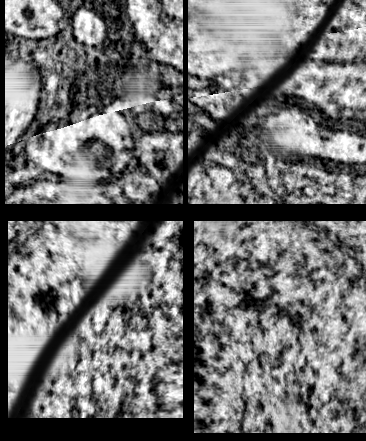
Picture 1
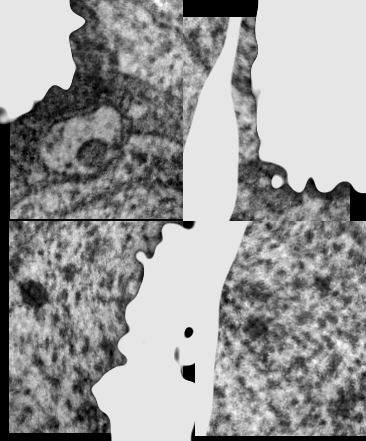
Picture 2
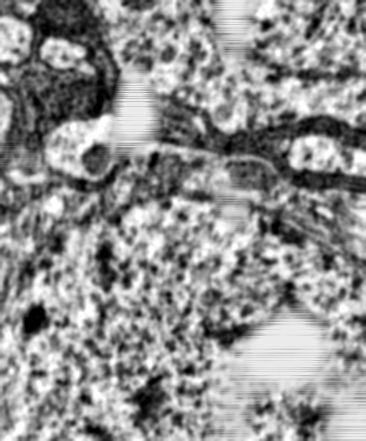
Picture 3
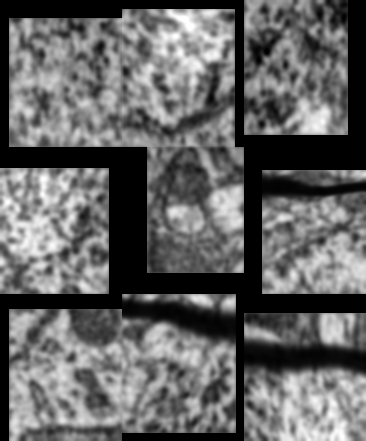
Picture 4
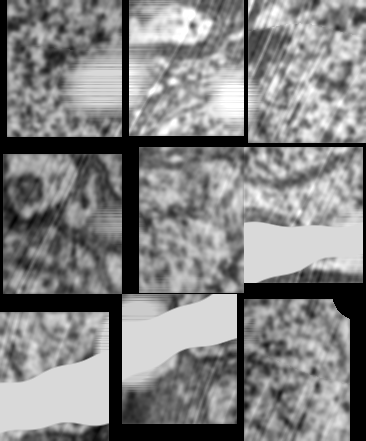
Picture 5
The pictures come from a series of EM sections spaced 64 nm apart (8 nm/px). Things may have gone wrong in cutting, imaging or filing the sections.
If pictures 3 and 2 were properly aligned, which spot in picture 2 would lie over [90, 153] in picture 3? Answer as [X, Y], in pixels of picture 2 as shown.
[87, 149]

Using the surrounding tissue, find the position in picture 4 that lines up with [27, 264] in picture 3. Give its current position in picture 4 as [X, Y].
[344, 403]

